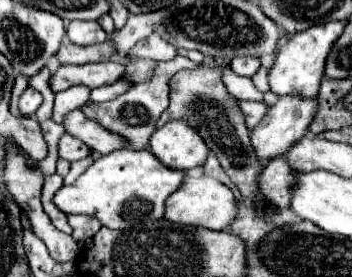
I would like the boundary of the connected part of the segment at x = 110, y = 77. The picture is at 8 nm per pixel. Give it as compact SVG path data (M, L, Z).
M105 61L105 63L89 63L89 65L65 65L59 67L51 79L49 87L53 93L65 91L73 85L87 85L89 89L111 85L121 79L125 73L125 65L121 61Z

